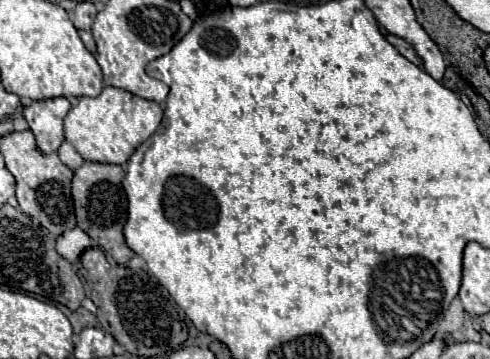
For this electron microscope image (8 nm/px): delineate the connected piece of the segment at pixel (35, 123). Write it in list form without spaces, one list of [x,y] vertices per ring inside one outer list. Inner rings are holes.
[[[49,98],[35,100],[23,108],[23,118],[27,120],[31,132],[37,138],[41,152],[57,152],[63,144],[63,118],[69,112],[71,104],[67,98]]]

